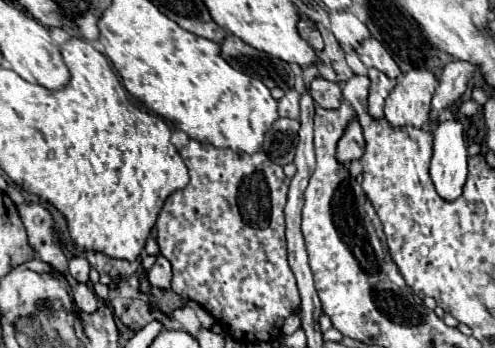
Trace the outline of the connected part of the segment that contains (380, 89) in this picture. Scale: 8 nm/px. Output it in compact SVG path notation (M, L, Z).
M369 69L369 79L371 79L371 89L369 89L369 115L373 115L375 119L383 117L383 107L385 107L385 99L391 93L391 89L395 87L395 79L383 75L377 69Z

